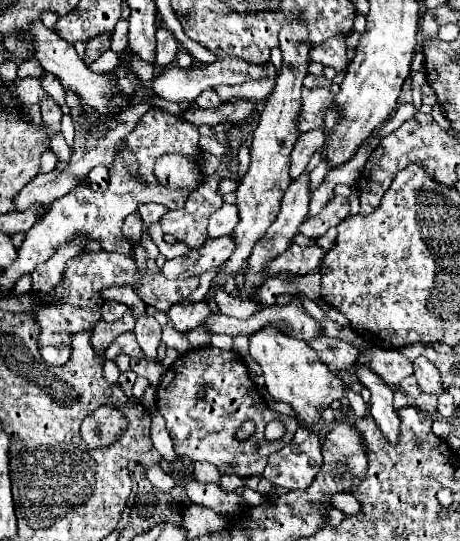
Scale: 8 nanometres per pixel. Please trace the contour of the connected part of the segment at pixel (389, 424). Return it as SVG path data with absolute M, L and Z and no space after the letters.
M359 365L357 375L359 375L359 381L371 391L371 401L369 401L371 417L375 419L383 437L391 445L395 445L399 441L399 423L401 421L393 409L393 391L369 367Z

